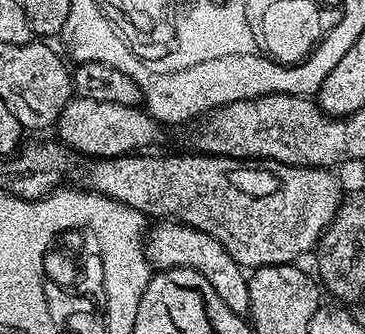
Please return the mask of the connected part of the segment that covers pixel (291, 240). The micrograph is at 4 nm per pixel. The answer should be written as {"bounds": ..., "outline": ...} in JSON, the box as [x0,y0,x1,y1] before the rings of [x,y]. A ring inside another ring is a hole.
{"bounds":[85,151,344,271],"outline":[[[189,151],[183,157],[146,157],[150,155],[131,155],[128,157],[100,157],[89,162],[90,165],[86,169],[85,188],[92,193],[99,193],[105,197],[116,199],[120,203],[124,203],[128,207],[132,207],[137,213],[142,213],[148,219],[165,219],[168,221],[179,221],[182,225],[191,225],[196,227],[196,231],[204,231],[204,235],[212,235],[212,239],[216,239],[224,247],[224,251],[228,251],[228,255],[232,255],[232,259],[236,259],[236,263],[241,265],[247,271],[253,271],[264,267],[265,265],[288,265],[297,262],[297,257],[302,257],[306,252],[313,250],[317,246],[318,241],[332,222],[336,211],[342,206],[342,198],[344,196],[344,188],[338,182],[337,172],[330,169],[312,169],[309,167],[299,167],[297,165],[285,165],[284,163],[276,163],[275,161],[241,161],[235,157],[217,157],[216,155],[208,155],[197,151]]]}

